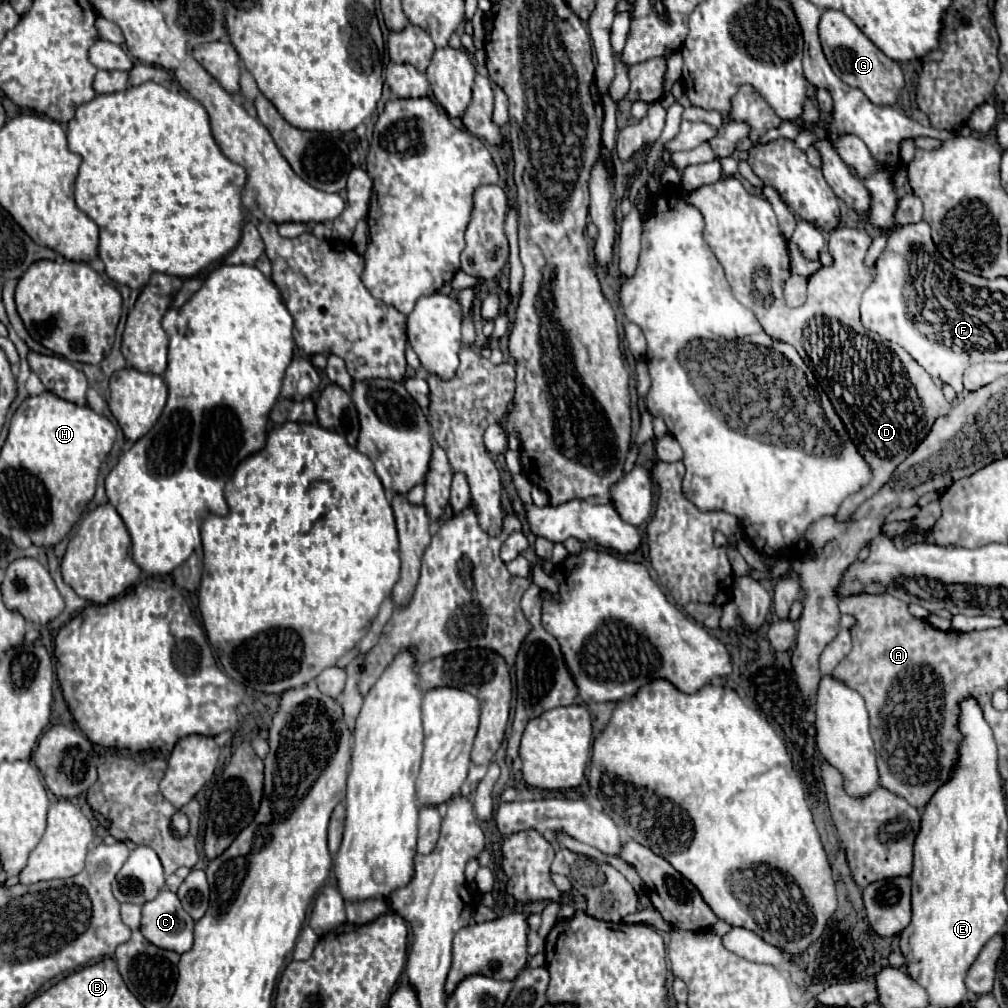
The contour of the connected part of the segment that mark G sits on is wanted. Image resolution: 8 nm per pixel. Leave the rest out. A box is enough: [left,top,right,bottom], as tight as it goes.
[819,10,905,106]

